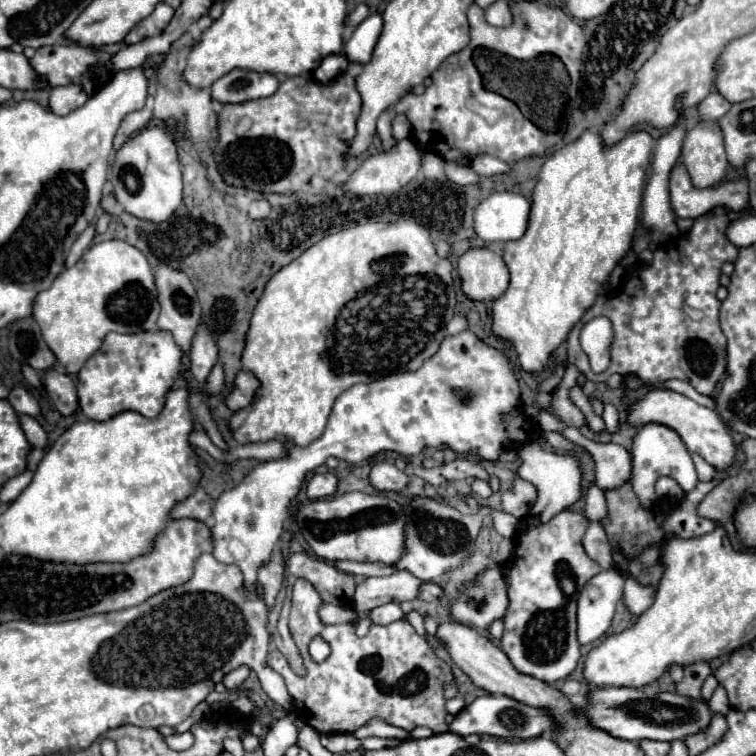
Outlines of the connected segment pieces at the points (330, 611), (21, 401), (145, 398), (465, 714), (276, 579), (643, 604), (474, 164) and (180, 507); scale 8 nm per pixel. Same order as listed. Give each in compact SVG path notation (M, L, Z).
M323 603L319 609L319 619L323 621L323 625L333 625L333 623L345 623L351 619L359 619L359 613L355 609L349 609L349 607Z
M15 387L9 393L9 403L13 405L13 409L21 415L29 415L29 417L37 417L41 415L41 407L37 403L37 399L23 387Z
M109 333L103 347L77 375L79 411L91 421L107 421L121 411L137 411L149 419L157 417L163 409L165 393L179 377L181 355L181 347L175 345L171 333Z
M485 695L477 697L473 703L469 703L465 709L461 709L453 723L449 725L451 733L457 733L461 737L465 735L491 735L491 737L501 737L501 739L533 739L543 735L545 731L553 729L553 719L549 717L547 711L523 705L511 697L505 695Z
M273 553L271 561L261 567L259 571L259 583L263 587L263 599L267 603L267 609L271 611L275 605L275 599L281 591L281 581L283 581L283 561L279 553Z
M627 577L623 603L625 603L625 607L629 609L631 615L641 615L653 603L653 589L641 587L635 579Z
M481 153L471 157L469 167L481 177L491 177L491 175L497 175L497 173L505 173L509 169L505 161L501 161L497 157L491 157L491 155L481 155Z
M197 487L195 493L191 493L187 499L179 501L171 509L169 517L171 519L183 519L183 517L187 517L187 519L195 519L195 521L205 521L211 515L211 509L213 509L211 497L201 487Z

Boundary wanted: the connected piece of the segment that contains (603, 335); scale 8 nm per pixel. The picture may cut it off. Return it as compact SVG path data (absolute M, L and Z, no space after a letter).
M595 317L581 329L581 339L595 339L595 365L601 365L601 371L609 367L609 345L613 343L613 325L607 317Z

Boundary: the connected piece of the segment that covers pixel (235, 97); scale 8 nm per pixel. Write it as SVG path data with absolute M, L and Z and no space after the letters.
M233 69L211 85L211 97L223 105L263 99L277 91L279 79L271 73Z

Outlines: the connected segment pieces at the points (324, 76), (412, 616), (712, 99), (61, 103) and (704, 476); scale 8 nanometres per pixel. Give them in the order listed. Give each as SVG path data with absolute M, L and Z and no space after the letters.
M343 53L337 55L329 55L321 61L321 65L315 69L315 77L321 83L329 83L331 79L335 79L337 75L341 75L347 69L347 57Z
M409 611L409 613L405 615L405 619L413 625L413 629L415 629L421 637L427 639L427 631L425 631L425 625L423 625L423 617L421 617L421 613L417 613L417 611Z
M717 91L709 93L709 97L705 97L705 101L701 101L701 103L697 105L701 121L715 121L715 119L721 119L721 117L729 111L729 107L731 107L731 103L725 101Z
M73 83L73 85L63 85L63 87L55 87L51 89L51 97L49 97L49 107L53 113L57 115L67 115L73 109L79 109L81 105L85 105L85 101L89 99L89 95L85 93L81 83Z
M693 455L693 457L695 457L695 465L697 465L697 475L701 481L709 481L717 475L717 469L711 467L703 457L699 457L699 455Z

